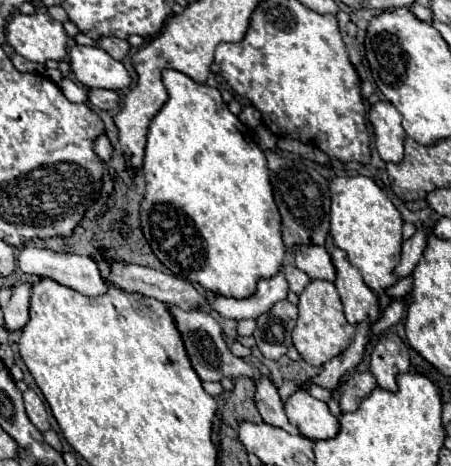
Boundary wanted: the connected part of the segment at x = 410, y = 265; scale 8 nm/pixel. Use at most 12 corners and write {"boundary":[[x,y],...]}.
{"boundary":[[430,229],[416,231],[402,245],[396,267],[400,279],[414,271],[422,259]]}

